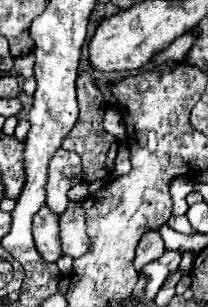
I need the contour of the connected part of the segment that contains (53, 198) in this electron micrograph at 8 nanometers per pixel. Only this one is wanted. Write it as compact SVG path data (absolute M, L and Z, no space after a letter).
M59 148L49 162L49 176L45 184L47 192L47 206L55 214L63 214L67 208L67 192L77 182L81 182L81 158L75 152Z

